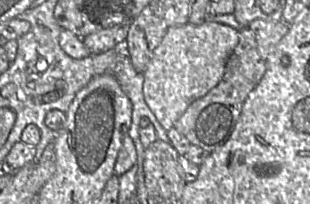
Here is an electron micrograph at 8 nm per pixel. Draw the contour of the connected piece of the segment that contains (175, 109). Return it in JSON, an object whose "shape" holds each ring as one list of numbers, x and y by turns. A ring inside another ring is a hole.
{"shape":[[209,19,198,25,188,22,168,29,142,74,144,100,164,129,171,129,192,102,220,82,238,41,238,30]]}

